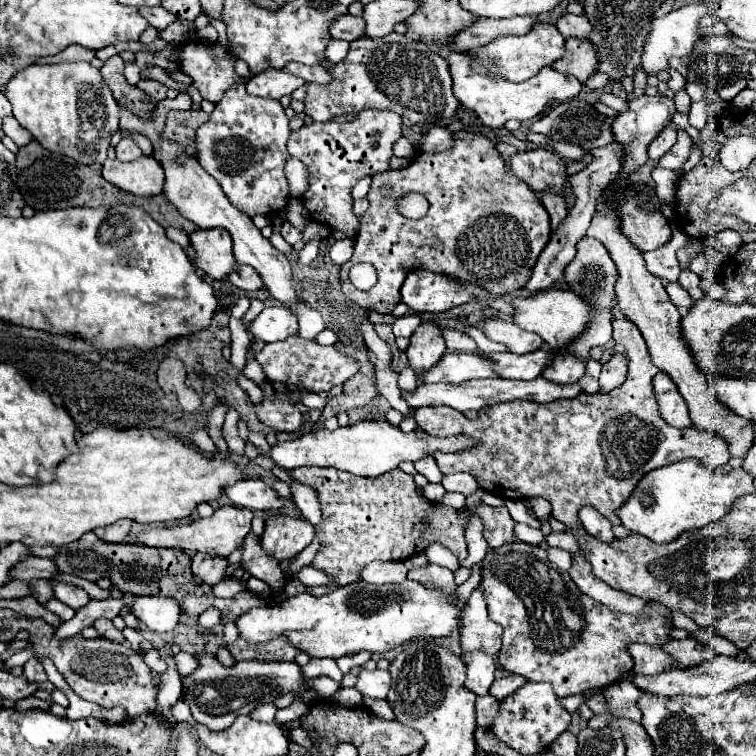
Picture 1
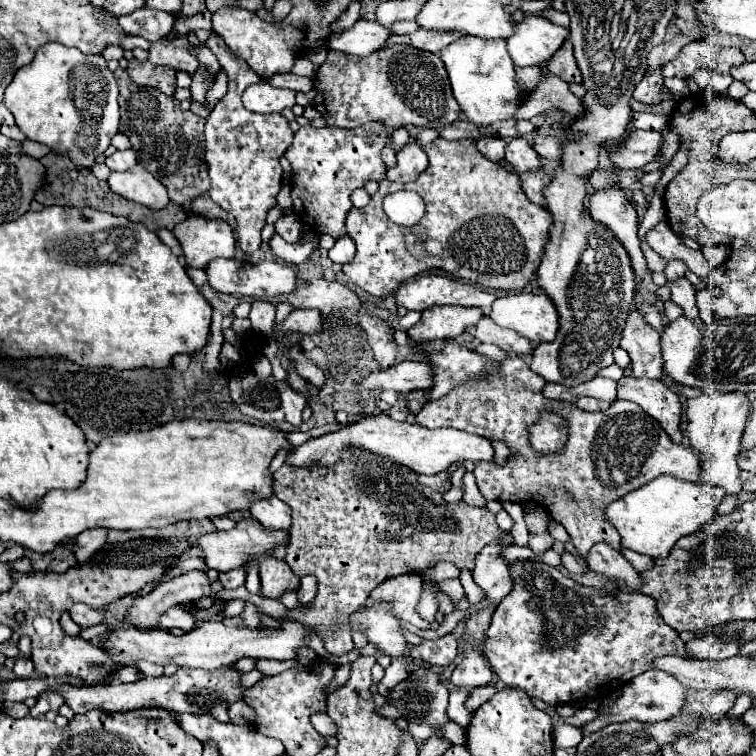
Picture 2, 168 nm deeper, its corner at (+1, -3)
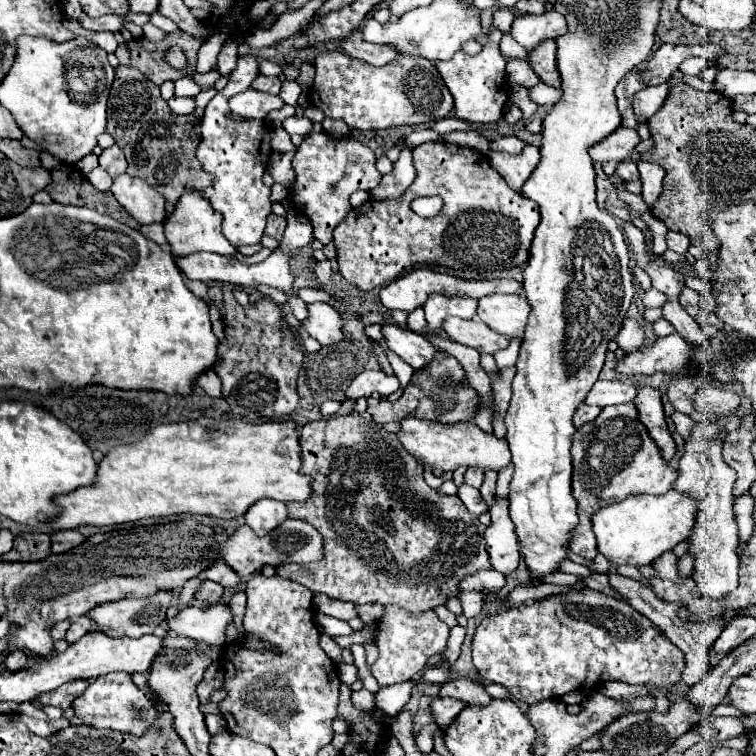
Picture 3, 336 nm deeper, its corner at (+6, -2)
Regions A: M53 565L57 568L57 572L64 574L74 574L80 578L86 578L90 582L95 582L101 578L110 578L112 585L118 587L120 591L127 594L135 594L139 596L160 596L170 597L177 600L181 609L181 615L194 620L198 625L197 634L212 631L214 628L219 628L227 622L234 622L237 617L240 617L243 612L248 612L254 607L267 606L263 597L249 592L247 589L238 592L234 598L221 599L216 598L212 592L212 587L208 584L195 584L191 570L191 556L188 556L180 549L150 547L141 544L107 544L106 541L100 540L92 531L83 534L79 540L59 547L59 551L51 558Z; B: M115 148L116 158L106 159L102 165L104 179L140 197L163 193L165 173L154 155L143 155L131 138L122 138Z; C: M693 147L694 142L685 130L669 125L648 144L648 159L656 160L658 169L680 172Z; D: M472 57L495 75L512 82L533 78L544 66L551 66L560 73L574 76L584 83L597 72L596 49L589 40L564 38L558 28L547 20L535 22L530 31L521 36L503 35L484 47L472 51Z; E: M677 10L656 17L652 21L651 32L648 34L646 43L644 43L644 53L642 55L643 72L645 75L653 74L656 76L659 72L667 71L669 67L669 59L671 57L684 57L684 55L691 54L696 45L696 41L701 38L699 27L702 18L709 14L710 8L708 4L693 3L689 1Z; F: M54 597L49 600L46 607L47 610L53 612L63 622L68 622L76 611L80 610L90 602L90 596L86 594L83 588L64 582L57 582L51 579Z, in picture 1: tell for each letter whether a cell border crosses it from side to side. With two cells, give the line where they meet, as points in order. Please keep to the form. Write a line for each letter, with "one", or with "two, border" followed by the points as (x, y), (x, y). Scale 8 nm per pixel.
A: two, border (195, 621), (206, 609), (213, 606), (221, 614), (221, 625)
B: two, border (142, 155), (130, 161), (122, 161), (116, 158)
C: two, border (676, 128), (675, 142), (662, 157), (656, 160)
D: two, border (565, 39), (563, 54), (551, 66)
E: one
F: two, border (54, 597), (63, 601), (75, 611)

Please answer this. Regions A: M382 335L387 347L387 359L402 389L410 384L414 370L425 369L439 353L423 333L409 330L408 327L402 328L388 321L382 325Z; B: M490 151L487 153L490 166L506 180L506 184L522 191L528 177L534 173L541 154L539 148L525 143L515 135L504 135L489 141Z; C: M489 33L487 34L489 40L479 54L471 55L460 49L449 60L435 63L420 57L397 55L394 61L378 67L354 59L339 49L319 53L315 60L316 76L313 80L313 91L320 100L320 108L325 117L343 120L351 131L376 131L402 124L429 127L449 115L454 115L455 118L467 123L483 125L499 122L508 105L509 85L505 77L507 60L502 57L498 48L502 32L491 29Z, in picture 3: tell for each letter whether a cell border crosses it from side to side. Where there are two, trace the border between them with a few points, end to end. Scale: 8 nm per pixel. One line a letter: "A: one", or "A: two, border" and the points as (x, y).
A: two, border (386, 348), (391, 349), (414, 369)
B: two, border (525, 145), (519, 153), (515, 154), (500, 150), (490, 151)
C: two, border (435, 63), (435, 69), (452, 98), (452, 114)

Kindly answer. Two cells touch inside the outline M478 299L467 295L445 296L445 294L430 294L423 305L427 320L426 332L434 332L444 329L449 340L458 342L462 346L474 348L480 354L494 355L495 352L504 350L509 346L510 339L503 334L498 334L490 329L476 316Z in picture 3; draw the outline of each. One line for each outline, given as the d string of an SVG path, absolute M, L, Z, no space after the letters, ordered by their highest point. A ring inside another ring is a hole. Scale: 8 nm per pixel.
M430 294L423 305L427 320L426 332L437 333L449 316L463 320L473 319L476 316L477 303L477 298L467 297L467 295Z
M449 316L443 322L442 329L449 340L474 348L480 354L494 355L495 352L507 348L510 342L509 338L494 332L477 316L470 320Z

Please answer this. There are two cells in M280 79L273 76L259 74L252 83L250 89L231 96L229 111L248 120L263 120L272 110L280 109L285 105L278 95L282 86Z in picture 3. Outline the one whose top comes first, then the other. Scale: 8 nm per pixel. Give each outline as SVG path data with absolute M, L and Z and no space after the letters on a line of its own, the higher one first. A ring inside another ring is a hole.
M259 74L259 76L250 83L250 87L252 87L253 90L259 90L259 92L266 92L276 96L280 93L282 84L283 83L280 82L280 79L277 77L263 76L263 74Z
M250 87L249 90L231 96L229 111L244 119L265 121L269 112L280 109L284 105L285 102L279 95L273 96L273 94L259 92Z

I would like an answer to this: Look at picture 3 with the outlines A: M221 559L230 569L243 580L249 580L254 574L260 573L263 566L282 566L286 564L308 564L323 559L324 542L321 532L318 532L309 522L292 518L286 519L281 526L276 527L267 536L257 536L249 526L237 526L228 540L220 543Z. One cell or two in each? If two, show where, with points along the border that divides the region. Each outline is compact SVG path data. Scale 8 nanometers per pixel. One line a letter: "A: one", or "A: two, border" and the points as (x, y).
A: one

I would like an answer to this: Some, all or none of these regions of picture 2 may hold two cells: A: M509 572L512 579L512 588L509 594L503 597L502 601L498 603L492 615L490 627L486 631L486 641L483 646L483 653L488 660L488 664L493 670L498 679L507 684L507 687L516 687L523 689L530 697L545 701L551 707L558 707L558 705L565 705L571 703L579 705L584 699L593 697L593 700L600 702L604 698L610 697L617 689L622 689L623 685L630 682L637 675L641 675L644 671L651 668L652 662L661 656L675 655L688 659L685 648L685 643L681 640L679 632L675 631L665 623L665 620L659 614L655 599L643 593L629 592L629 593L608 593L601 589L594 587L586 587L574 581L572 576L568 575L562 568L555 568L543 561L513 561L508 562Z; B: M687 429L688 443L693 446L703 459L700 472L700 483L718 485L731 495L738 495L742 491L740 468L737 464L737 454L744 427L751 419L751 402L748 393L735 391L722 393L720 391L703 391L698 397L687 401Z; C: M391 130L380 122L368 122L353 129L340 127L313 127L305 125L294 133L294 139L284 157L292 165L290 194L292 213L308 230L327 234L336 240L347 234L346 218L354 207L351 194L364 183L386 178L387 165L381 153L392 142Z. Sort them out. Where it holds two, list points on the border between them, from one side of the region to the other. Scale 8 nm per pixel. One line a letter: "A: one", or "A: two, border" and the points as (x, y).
A: one
B: one
C: one

